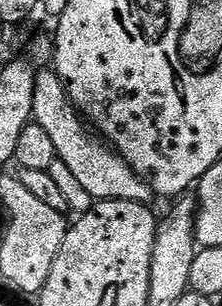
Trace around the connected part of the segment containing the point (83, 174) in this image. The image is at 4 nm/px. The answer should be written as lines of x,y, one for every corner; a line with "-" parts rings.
38,72
35,76
32,120
39,127
43,127
43,131
47,131
47,135
51,138
51,143
55,143
57,160
67,163
67,168
74,172
75,179
79,179
79,184
87,190
87,195
93,197
94,202
152,202
155,194
148,183
117,154
116,149
94,136
90,126
70,101
65,85
59,80
56,72
48,72

